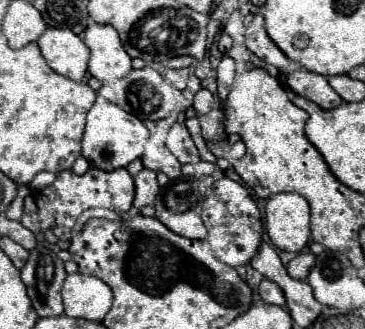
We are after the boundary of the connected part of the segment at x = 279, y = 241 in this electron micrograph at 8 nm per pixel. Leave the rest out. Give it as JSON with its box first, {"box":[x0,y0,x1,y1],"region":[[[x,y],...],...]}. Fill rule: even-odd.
{"box":[265,192,309,252],"region":[[[279,192],[265,204],[265,232],[275,248],[299,252],[309,242],[309,202],[295,192]]]}

